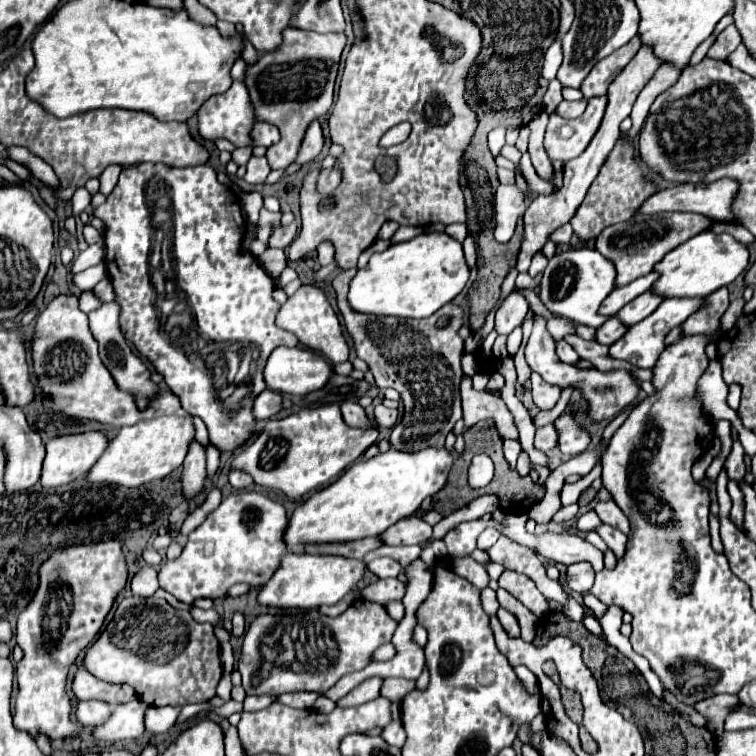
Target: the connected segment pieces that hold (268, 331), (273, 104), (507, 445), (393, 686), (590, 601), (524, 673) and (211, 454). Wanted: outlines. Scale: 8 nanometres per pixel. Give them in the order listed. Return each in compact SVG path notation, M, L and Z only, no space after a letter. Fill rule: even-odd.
M141 162L123 168L115 190L107 196L105 204L93 210L93 214L107 224L105 266L113 282L115 302L121 306L119 328L125 340L163 374L171 392L181 398L181 406L205 422L209 440L221 452L235 450L255 430L251 398L255 398L259 390L265 390L263 362L267 362L267 354L277 346L299 344L291 332L275 326L279 304L273 300L273 280L263 270L257 256L243 250L245 218L237 196L217 180L209 164L171 168L167 164ZM169 334L181 334L181 338L173 342ZM197 342L215 344L211 356L201 356L195 350ZM243 346L245 358L249 358L245 386L243 382L237 384L239 368L231 362L233 356L241 354L239 350L243 350Z
M285 28L281 36L283 42L275 50L261 52L245 70L245 86L251 94L259 120L271 122L281 130L281 140L269 146L265 154L271 168L287 168L293 164L309 122L331 108L339 58L345 46L345 34L315 34Z
M503 440L503 454L505 454L511 468L515 468L515 460L521 450L523 450L523 446L519 440Z
M387 678L387 680L383 680L381 696L399 704L413 690L415 690L415 682L407 682L403 678Z
M585 596L585 598L583 598L583 606L585 606L597 620L601 620L601 616L607 612L607 606L601 604L595 596Z
M515 666L513 670L515 670L515 674L519 676L519 680L525 682L527 690L537 690L537 678L535 678L533 672L529 672L525 666Z
M207 444L207 478L211 480L213 474L217 472L217 466L219 466L219 458L221 458L221 452L215 450L213 444Z

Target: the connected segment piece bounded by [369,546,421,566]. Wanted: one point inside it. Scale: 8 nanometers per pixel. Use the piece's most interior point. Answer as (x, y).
(403, 554)

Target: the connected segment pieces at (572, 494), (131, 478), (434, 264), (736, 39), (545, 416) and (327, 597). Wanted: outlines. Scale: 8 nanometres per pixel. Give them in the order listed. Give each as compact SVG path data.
M599 461L593 470L584 476L576 483L565 483L561 493L561 504L567 506L577 502L579 496L583 490L591 486L592 482L601 477L602 474L602 462Z
M161 416L155 420L141 420L133 426L123 426L119 434L109 442L97 464L85 474L87 482L105 482L135 488L153 480L169 476L183 464L189 440L195 436L189 418Z
M445 232L419 234L407 242L393 244L383 252L375 252L367 266L359 268L353 276L347 300L357 314L427 318L449 304L463 290L467 278L469 268L457 240L449 238Z
M731 24L725 32L721 32L717 36L717 40L713 42L713 46L709 48L707 56L713 60L727 60L727 56L735 50L735 46L741 44L741 34L737 30L735 24Z
M566 388L561 392L560 399L555 407L550 411L540 411L537 415L531 416L536 427L542 427L548 423L553 423L556 418L565 410L568 399L572 395L573 390Z
M285 554L273 576L261 586L257 602L271 608L299 608L313 610L323 604L339 602L363 576L361 560L347 560L341 556L313 556L313 554Z

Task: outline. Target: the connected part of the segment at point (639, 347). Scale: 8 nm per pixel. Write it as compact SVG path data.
M667 298L663 300L657 310L647 316L643 322L637 322L635 326L629 326L625 336L619 338L615 344L611 344L611 356L619 358L619 360L627 360L639 368L651 368L655 366L655 362L659 360L659 354L663 352L665 346L665 338L671 332L671 328L683 324L687 320L689 314L693 314L699 306L703 304L701 298Z

